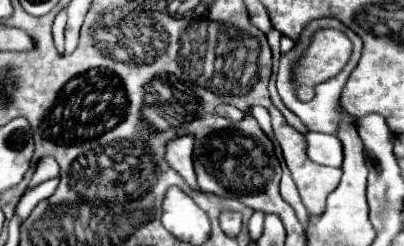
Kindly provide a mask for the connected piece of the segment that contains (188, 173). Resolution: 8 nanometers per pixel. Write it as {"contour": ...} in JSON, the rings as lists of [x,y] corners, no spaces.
{"contour":[[[179,136],[171,142],[167,142],[167,152],[165,152],[167,164],[177,174],[181,174],[181,178],[191,186],[191,190],[201,192],[201,188],[197,186],[197,180],[195,180],[191,154],[193,154],[193,138],[191,136]]]}

